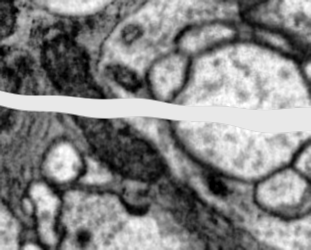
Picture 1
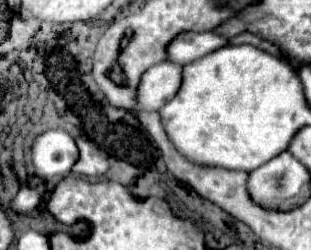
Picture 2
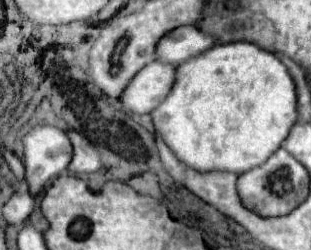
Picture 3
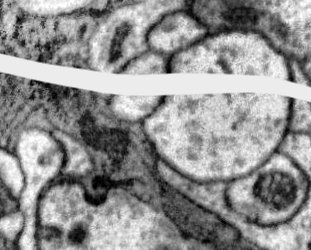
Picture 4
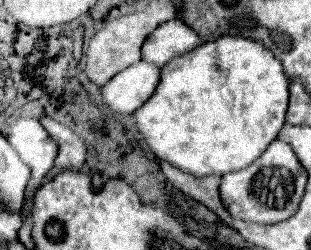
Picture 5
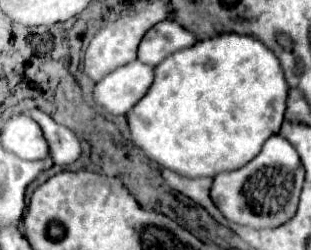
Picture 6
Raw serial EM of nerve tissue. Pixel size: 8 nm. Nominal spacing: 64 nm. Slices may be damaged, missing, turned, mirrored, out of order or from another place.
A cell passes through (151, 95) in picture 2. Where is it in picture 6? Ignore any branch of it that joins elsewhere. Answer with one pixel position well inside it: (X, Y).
(119, 93)

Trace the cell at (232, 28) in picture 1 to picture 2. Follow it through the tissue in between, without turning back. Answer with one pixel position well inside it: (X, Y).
(188, 48)

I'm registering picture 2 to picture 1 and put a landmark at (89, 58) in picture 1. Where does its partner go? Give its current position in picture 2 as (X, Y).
(89, 63)

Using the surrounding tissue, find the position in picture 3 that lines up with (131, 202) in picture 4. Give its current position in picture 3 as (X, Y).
(132, 196)

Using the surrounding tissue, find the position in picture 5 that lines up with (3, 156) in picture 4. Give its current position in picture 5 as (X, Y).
(4, 148)

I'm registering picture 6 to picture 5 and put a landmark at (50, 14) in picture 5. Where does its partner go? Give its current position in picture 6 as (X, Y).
(50, 14)

